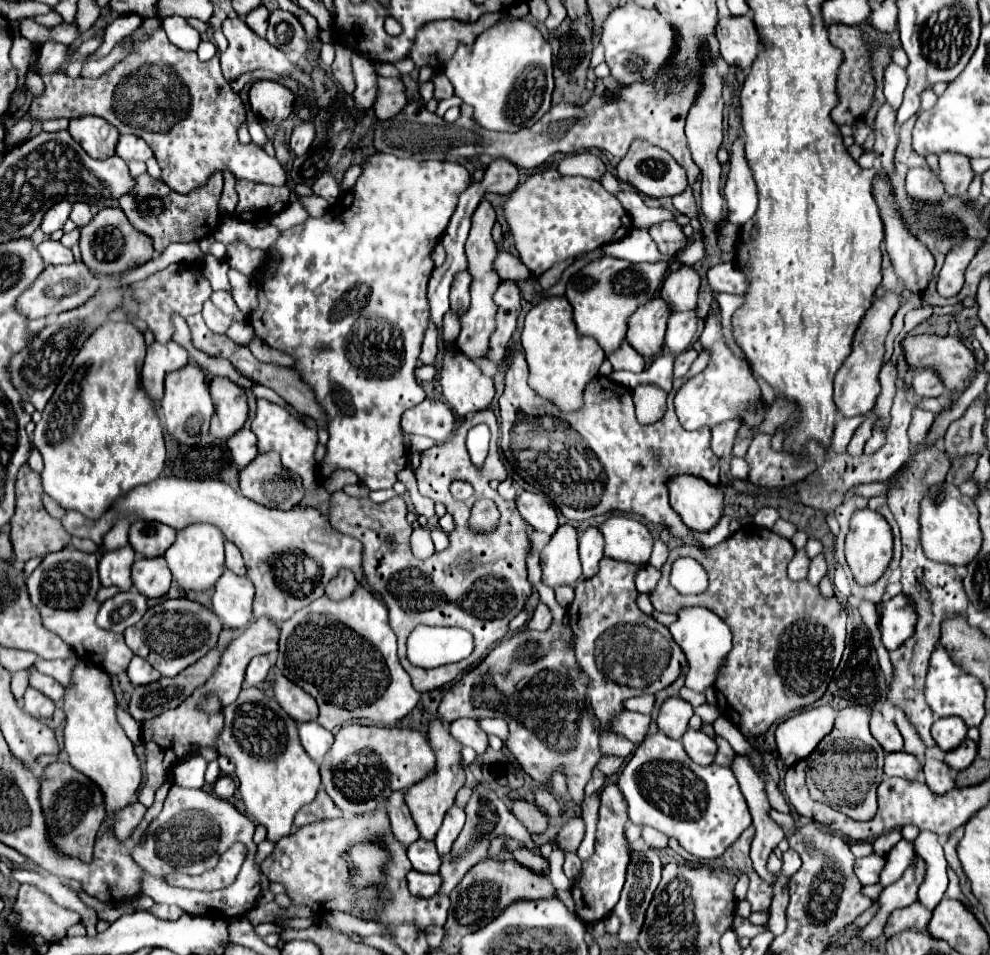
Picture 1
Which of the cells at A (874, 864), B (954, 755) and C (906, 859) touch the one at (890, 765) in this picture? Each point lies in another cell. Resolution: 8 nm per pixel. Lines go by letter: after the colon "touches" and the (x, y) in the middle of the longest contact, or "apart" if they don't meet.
A: apart
B: apart
C: apart

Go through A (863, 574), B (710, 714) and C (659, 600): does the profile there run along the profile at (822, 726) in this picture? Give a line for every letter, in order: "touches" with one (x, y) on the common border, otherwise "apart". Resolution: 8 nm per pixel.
A: apart
B: apart
C: touches (800, 710)

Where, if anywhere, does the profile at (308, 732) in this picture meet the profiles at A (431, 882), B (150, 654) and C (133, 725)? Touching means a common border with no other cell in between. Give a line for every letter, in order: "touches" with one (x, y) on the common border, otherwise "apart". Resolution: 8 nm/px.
A: apart
B: apart
C: apart

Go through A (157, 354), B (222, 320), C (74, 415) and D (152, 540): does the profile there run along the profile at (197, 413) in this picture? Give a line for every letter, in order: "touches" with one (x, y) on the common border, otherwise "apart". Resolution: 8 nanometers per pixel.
A: touches (164, 384)
B: apart
C: touches (162, 423)
D: apart

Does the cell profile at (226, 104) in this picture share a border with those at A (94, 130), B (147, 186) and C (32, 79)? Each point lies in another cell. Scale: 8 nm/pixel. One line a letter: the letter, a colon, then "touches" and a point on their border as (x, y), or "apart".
A: touches (99, 117)
B: touches (192, 189)
C: touches (44, 86)

